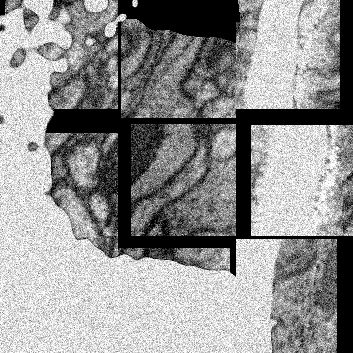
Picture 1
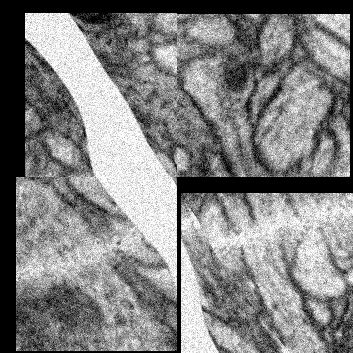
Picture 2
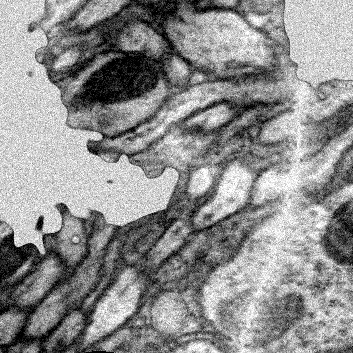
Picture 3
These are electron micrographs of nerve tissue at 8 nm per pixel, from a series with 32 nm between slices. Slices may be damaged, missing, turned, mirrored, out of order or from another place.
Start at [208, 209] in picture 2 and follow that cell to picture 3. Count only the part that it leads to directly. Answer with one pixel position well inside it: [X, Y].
[283, 129]

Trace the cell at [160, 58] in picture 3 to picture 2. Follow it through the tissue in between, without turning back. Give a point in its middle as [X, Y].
[276, 37]

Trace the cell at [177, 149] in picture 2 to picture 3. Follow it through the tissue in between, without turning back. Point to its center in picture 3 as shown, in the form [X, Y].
[201, 181]

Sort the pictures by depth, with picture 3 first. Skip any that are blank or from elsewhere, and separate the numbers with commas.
3, 1, 2

